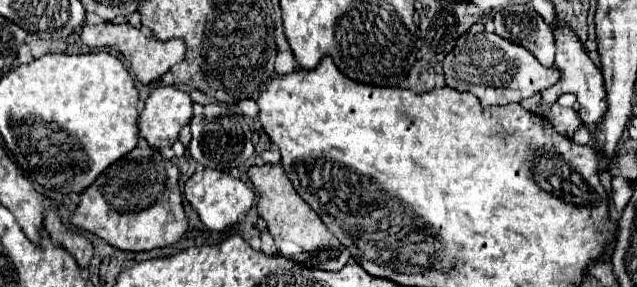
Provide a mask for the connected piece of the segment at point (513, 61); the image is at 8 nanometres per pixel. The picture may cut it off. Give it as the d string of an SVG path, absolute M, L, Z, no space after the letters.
M483 24L471 26L457 40L455 48L443 60L443 74L445 86L457 92L473 94L483 106L503 106L509 102L521 102L523 98L529 98L545 90L545 86L553 86L553 82L557 82L557 68L545 70L545 66L541 66L537 58L525 52L523 46L511 44L495 32L487 32Z

